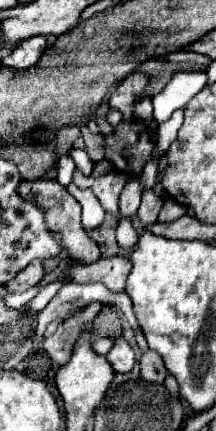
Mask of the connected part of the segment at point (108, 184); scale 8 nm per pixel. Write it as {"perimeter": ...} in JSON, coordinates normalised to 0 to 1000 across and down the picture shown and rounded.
{"perimeter":[[[347,394],[338,422],[375,436],[431,441],[440,455],[458,459],[468,478],[486,483],[486,492],[505,492],[523,506],[551,506],[551,450],[588,422],[579,404],[505,399],[505,404],[440,418],[440,413],[394,413],[366,394]]]}

